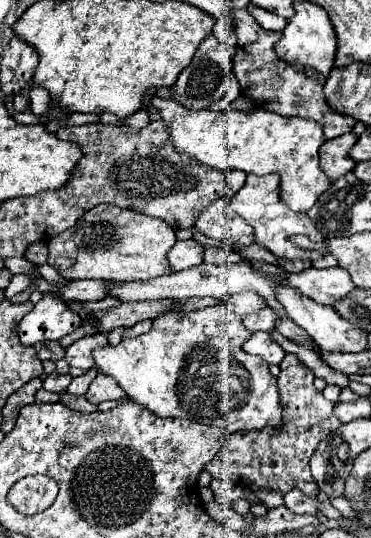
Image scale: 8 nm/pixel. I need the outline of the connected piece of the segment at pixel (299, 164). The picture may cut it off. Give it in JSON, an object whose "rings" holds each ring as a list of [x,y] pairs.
{"rings":[[[153,97],[153,107],[159,109],[161,119],[169,125],[171,143],[175,143],[177,151],[183,151],[191,155],[193,159],[199,159],[199,163],[221,169],[223,173],[231,169],[239,169],[245,173],[255,175],[267,175],[277,173],[281,177],[281,191],[283,191],[283,203],[291,207],[293,211],[309,211],[317,199],[331,187],[329,177],[319,167],[319,147],[325,143],[323,127],[313,119],[301,119],[301,117],[281,117],[277,113],[265,111],[265,109],[253,109],[253,111],[187,111],[183,105],[171,101],[171,99],[159,99]]]}

